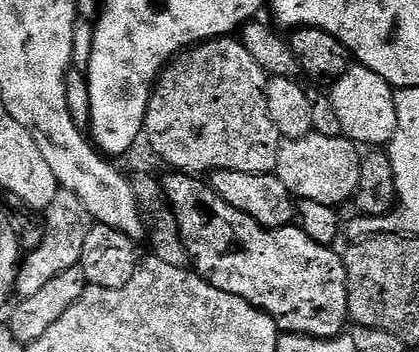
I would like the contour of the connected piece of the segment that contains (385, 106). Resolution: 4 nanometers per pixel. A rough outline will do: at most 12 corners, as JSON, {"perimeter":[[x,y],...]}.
{"perimeter":[[352,64],[330,89],[344,137],[383,147],[397,131],[396,90]]}

